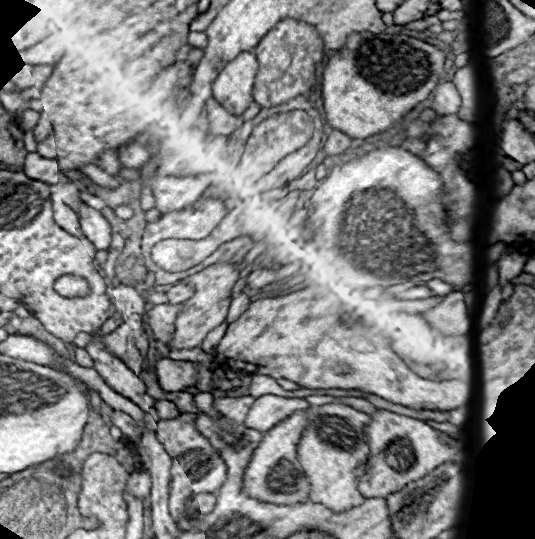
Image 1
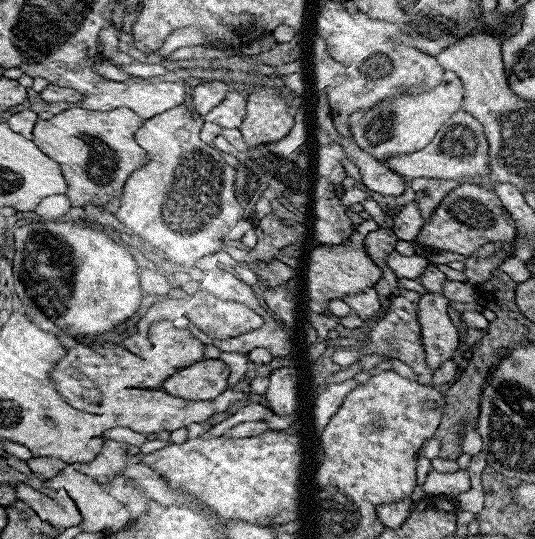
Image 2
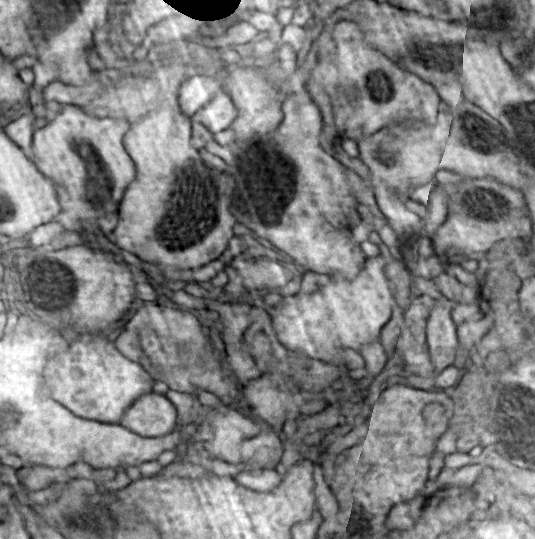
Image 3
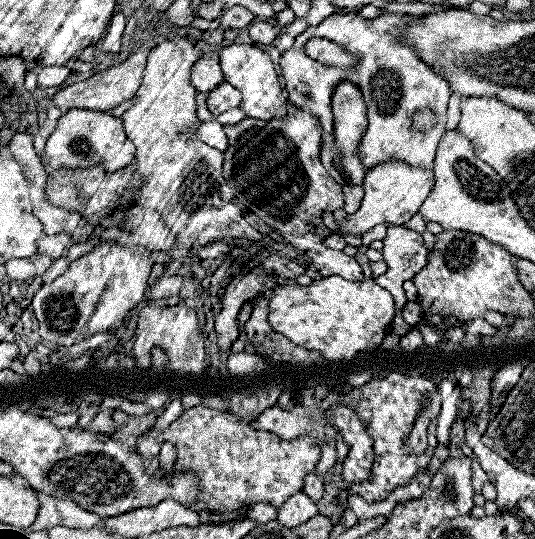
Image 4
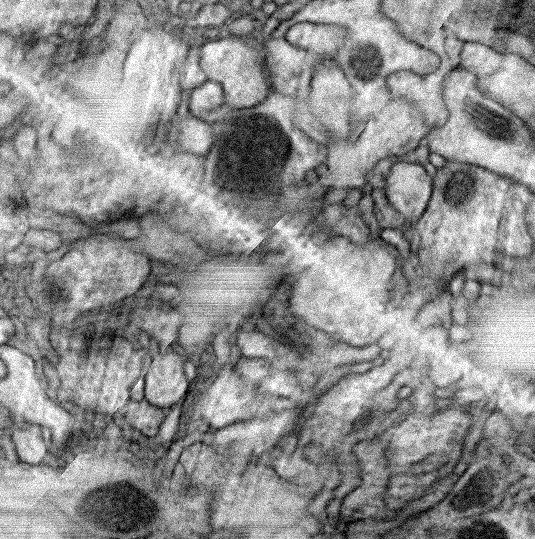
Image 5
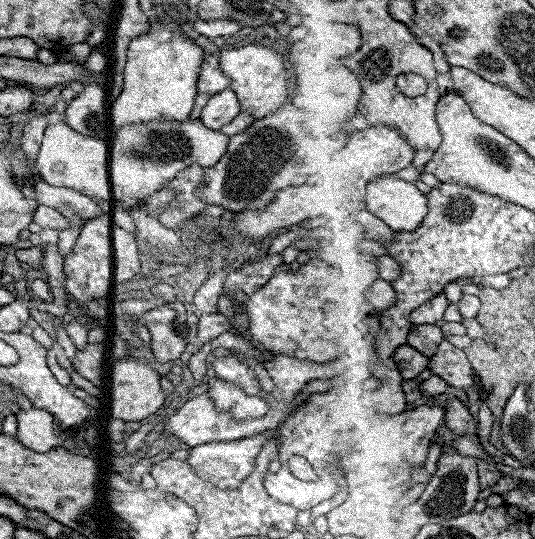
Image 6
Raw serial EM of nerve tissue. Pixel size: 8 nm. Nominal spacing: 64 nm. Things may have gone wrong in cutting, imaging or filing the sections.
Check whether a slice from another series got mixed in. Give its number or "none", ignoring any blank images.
none

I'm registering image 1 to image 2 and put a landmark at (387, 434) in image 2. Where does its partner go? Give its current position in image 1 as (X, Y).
(53, 288)

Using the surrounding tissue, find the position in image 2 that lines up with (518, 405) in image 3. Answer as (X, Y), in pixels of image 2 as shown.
(516, 408)

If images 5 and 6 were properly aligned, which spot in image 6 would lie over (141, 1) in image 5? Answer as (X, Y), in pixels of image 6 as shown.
(144, 9)

